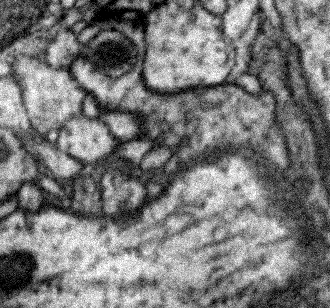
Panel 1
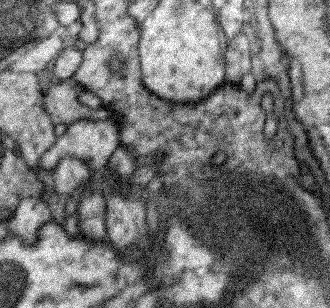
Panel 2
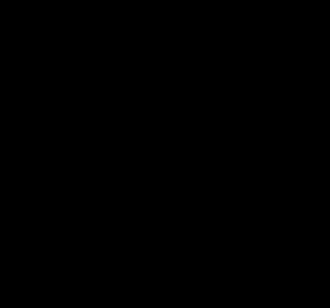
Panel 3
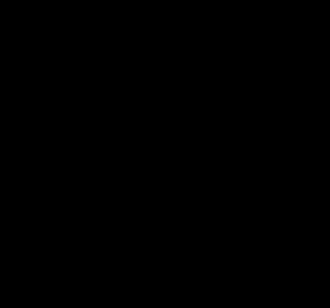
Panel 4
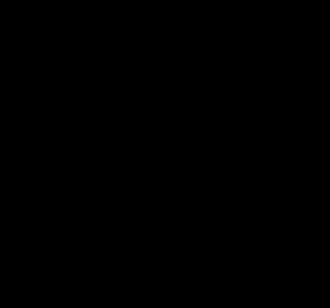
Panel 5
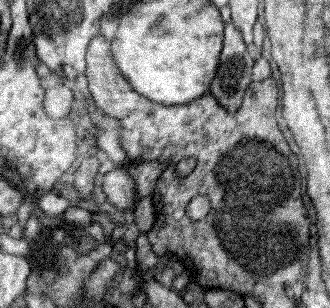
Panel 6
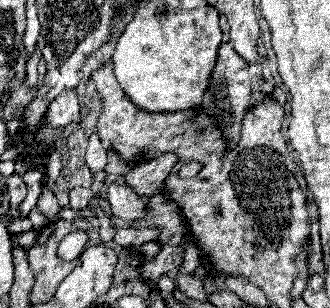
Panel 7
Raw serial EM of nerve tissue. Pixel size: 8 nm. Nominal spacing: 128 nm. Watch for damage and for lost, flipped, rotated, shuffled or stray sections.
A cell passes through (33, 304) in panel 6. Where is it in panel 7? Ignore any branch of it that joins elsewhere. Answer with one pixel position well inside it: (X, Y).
(89, 281)

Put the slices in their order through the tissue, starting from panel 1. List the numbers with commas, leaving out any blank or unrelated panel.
1, 2, 6, 7

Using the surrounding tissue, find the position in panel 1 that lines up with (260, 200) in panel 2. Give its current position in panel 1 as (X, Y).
(262, 207)

